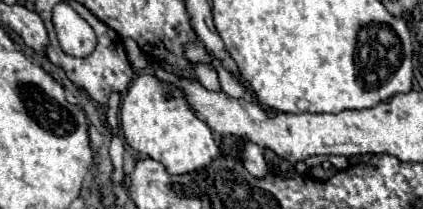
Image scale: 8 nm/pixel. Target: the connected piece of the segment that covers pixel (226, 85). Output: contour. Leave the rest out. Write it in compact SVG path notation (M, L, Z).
M211 55L213 59L211 66L217 71L218 79L221 85L221 90L230 97L241 99L244 98L246 94L246 89L242 86L237 79L235 79L224 67L221 65L221 62L213 55Z

